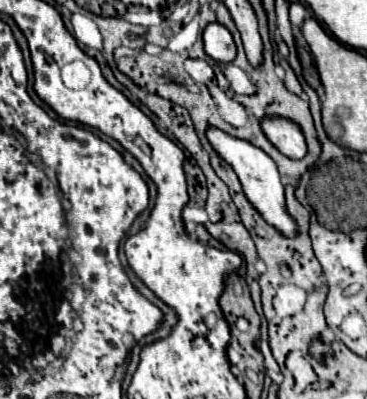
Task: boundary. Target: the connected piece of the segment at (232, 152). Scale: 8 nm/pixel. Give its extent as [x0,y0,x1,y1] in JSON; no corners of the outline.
[208,128,298,238]

